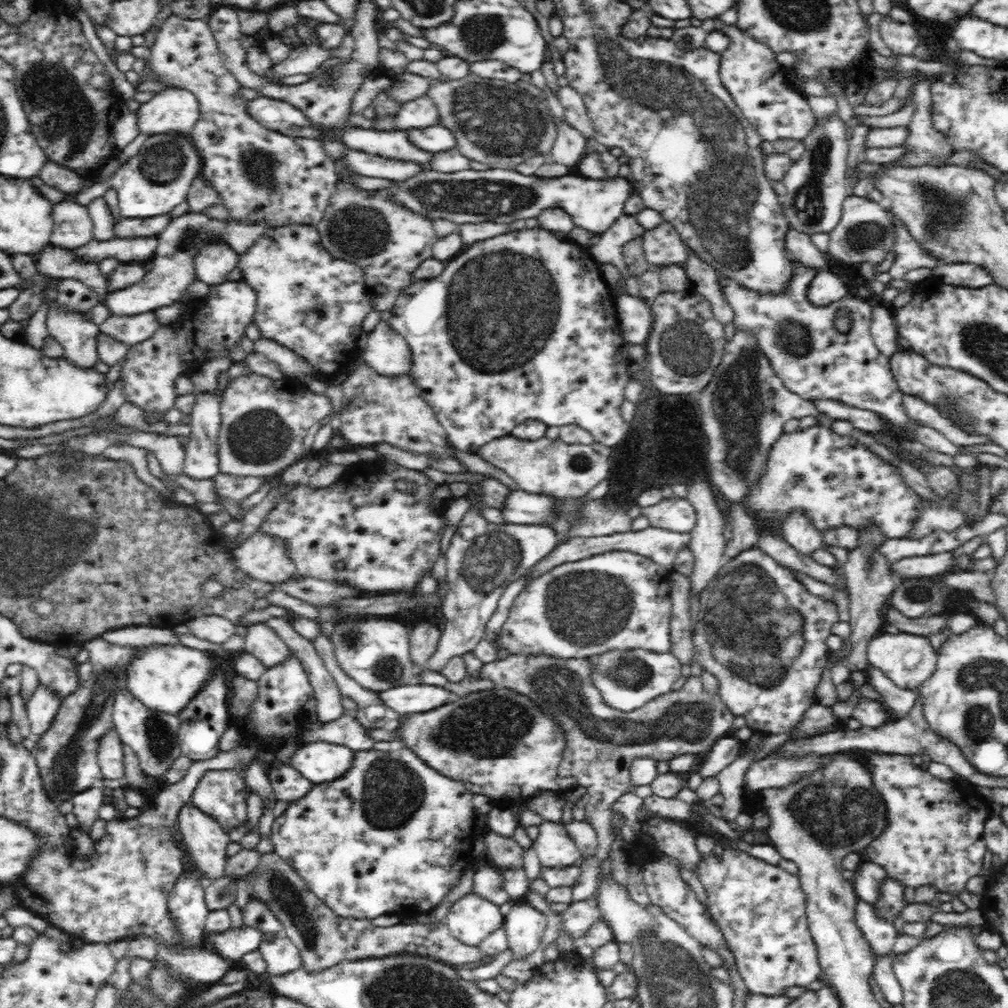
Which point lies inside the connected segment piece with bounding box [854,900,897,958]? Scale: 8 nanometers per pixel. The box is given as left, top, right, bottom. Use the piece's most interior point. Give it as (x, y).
(881, 934)

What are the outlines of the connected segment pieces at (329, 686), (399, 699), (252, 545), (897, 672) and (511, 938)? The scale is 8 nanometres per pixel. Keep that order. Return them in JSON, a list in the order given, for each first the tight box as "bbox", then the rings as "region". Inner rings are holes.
[{"bbox":[264,618,344,722],"region":[[[270,618],[264,622],[273,632],[288,645],[290,652],[296,658],[308,675],[313,686],[313,695],[317,703],[317,720],[320,722],[332,722],[344,715],[342,708],[342,693],[334,678],[326,668],[324,661],[319,657],[315,646],[297,634],[291,624],[291,620],[282,618]]]},{"bbox":[379,684,457,716],"region":[[[410,684],[390,688],[379,693],[384,704],[400,716],[438,710],[446,703],[452,703],[457,696],[441,686]]]},{"bbox":[233,530,297,587],"region":[[[260,530],[234,549],[233,558],[240,573],[239,578],[250,578],[277,587],[297,572],[287,556],[284,543],[280,539],[260,533]]]},{"bbox":[867,632,937,691],"region":[[[881,632],[868,645],[867,659],[870,665],[879,668],[886,677],[890,677],[894,685],[903,690],[915,691],[919,686],[934,674],[937,667],[937,650],[926,637],[914,634],[884,634]]]},{"bbox":[502,899,547,961],"region":[[[525,899],[515,901],[502,924],[506,933],[506,948],[512,954],[511,961],[523,961],[538,950],[547,927],[546,918]]]}]

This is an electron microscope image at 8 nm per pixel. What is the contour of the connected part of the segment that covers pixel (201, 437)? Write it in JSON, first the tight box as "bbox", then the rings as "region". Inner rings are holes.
{"bbox":[181,393,221,480],"region":[[[201,393],[196,396],[193,412],[190,415],[190,434],[181,441],[183,473],[196,480],[210,480],[219,469],[219,430],[221,427],[220,403],[215,394]]]}

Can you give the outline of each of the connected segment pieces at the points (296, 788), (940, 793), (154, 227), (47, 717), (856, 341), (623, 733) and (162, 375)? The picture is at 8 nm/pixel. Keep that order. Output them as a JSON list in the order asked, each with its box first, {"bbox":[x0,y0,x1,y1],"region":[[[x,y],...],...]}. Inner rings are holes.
[{"bbox":[267,763,315,804],"region":[[[277,763],[267,771],[277,800],[290,804],[307,793],[315,784],[304,778],[294,767]]]},{"bbox":[863,754,990,895],"region":[[[870,754],[868,764],[872,766],[871,778],[875,789],[882,795],[883,802],[887,806],[887,826],[863,853],[872,862],[883,866],[887,876],[899,880],[906,887],[932,885],[939,892],[950,892],[955,895],[969,888],[974,876],[980,878],[984,874],[982,868],[982,858],[986,854],[984,829],[990,805],[982,800],[979,802],[980,812],[958,812],[958,808],[962,808],[960,802],[964,802],[964,798],[956,796],[956,788],[952,790],[946,782],[932,776],[928,771],[914,768],[910,764],[910,756]]]},{"bbox":[114,214,170,239],"region":[[[169,214],[154,216],[154,218],[124,218],[122,217],[114,228],[114,239],[135,239],[143,236],[158,236],[170,224]]]},{"bbox":[26,684,61,738],"region":[[[44,684],[37,687],[26,704],[30,732],[38,738],[46,734],[60,707],[61,701],[48,687]]]},{"bbox":[718,262,914,438],"region":[[[800,262],[793,264],[793,277],[790,278],[788,288],[782,293],[759,293],[757,290],[747,289],[738,282],[723,275],[718,276],[718,283],[722,287],[722,297],[734,311],[733,325],[738,331],[748,331],[756,335],[758,346],[765,354],[774,373],[785,383],[786,389],[794,394],[801,395],[806,401],[816,402],[818,399],[834,400],[848,406],[866,409],[875,412],[884,422],[907,438],[912,431],[910,426],[914,420],[905,414],[902,407],[903,392],[899,389],[890,368],[890,362],[883,357],[874,342],[870,327],[872,306],[863,298],[854,294],[834,301],[826,306],[816,306],[809,301],[807,292],[812,279],[820,272],[815,268],[804,266]],[[840,308],[851,311],[853,325],[850,334],[840,335],[834,329],[834,316]]]},{"bbox":[479,654,735,903],"region":[[[512,654],[503,656],[490,663],[484,663],[479,676],[492,680],[499,688],[505,687],[507,690],[516,691],[517,694],[530,694],[534,698],[534,703],[542,702],[558,722],[562,722],[562,730],[566,730],[565,742],[570,742],[566,748],[566,754],[562,753],[562,758],[558,767],[558,774],[561,777],[574,777],[577,785],[587,790],[589,797],[584,808],[585,818],[594,827],[597,835],[597,847],[595,856],[582,860],[580,874],[576,882],[572,885],[572,903],[590,899],[596,893],[597,877],[600,872],[600,864],[609,856],[611,846],[620,837],[613,835],[613,820],[618,814],[613,808],[613,804],[625,794],[634,793],[638,787],[631,781],[630,767],[634,759],[653,758],[657,761],[670,762],[680,755],[700,754],[708,752],[714,743],[727,735],[731,735],[734,730],[732,721],[735,714],[722,703],[719,696],[708,696],[702,682],[694,676],[690,676],[677,692],[670,692],[666,695],[650,700],[640,709],[632,710],[634,714],[626,714],[618,709],[611,709],[603,702],[603,695],[594,681],[590,679],[592,664],[589,659],[569,659],[528,656],[522,654]]]},{"bbox":[120,280,257,424],"region":[[[245,280],[224,281],[217,285],[211,285],[208,293],[202,299],[197,301],[195,312],[182,312],[179,318],[170,325],[160,325],[156,332],[144,342],[132,345],[127,350],[127,356],[120,366],[120,389],[124,393],[124,404],[134,405],[142,409],[142,418],[145,423],[154,424],[150,421],[152,416],[156,416],[156,421],[163,421],[164,415],[172,408],[175,408],[176,399],[180,396],[176,393],[175,382],[180,376],[188,376],[201,365],[217,357],[227,357],[233,361],[231,352],[241,346],[241,340],[246,337],[245,330],[253,322],[256,312],[257,294],[253,287]]]}]

